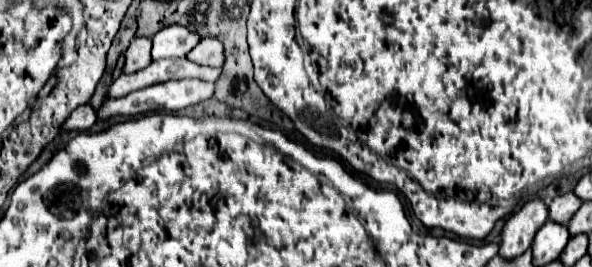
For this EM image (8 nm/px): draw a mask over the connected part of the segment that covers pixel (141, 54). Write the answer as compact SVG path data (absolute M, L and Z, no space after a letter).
M134 38L132 44L126 50L126 60L124 60L124 74L134 74L142 68L146 68L152 58L150 58L150 48L152 48L152 40L150 38Z

